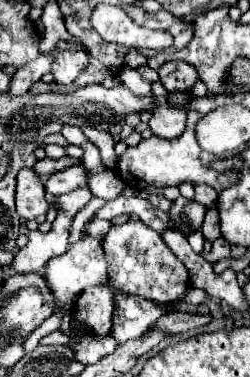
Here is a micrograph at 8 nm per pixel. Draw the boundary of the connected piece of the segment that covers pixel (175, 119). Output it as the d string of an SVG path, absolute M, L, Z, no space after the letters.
M160 81L152 83L152 93L154 93L154 109L150 117L152 133L162 139L176 139L184 131L188 109L172 109L172 105L164 105L166 89L160 85Z

